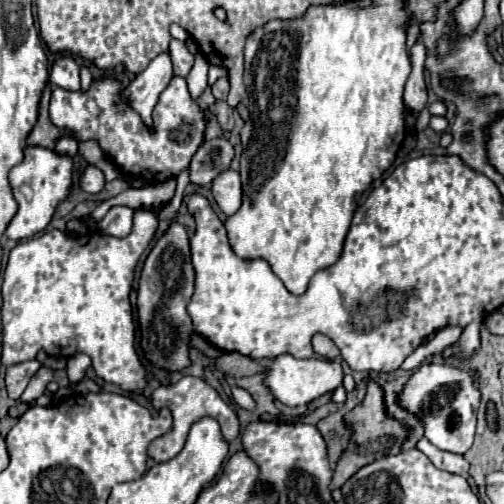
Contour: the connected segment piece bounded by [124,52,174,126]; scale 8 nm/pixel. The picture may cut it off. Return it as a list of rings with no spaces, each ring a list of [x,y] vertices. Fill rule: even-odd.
[[[170,52],[158,54],[144,72],[136,74],[136,78],[124,90],[124,96],[130,100],[130,106],[140,114],[140,118],[150,126],[152,108],[158,102],[158,94],[172,80],[172,58]]]

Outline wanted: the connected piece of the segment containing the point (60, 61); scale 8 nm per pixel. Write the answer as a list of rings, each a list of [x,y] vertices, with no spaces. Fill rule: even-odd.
[[[60,56],[52,64],[50,70],[50,84],[60,86],[64,90],[78,90],[80,88],[80,76],[78,76],[78,64],[72,56]]]

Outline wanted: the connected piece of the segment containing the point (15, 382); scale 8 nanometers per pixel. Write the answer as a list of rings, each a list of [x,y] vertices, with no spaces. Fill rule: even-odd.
[[[28,360],[28,362],[20,362],[6,368],[6,390],[12,400],[18,400],[22,396],[28,380],[36,374],[40,366],[42,364],[38,360]]]

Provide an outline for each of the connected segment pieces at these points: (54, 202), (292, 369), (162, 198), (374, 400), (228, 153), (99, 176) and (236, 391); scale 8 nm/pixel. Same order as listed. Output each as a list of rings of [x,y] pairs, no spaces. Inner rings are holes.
[[[26,146],[24,160],[10,170],[10,184],[18,202],[18,212],[6,228],[10,240],[26,240],[42,232],[52,220],[58,204],[62,204],[72,192],[72,158],[58,154],[42,146]]]
[[[282,354],[274,358],[274,364],[268,370],[266,382],[274,398],[278,398],[286,406],[298,406],[298,404],[308,404],[326,392],[334,392],[336,388],[342,386],[342,380],[344,380],[344,372],[336,360],[326,360],[326,358],[298,360],[298,358],[292,358],[290,354]]]
[[[166,180],[166,182],[160,182],[160,184],[154,184],[154,186],[146,186],[146,188],[130,188],[106,202],[102,202],[94,212],[92,212],[92,218],[100,220],[110,206],[114,204],[122,204],[122,206],[130,206],[134,210],[138,208],[146,208],[146,210],[158,210],[162,208],[174,194],[174,188],[176,188],[176,180]]]
[[[370,380],[368,382],[368,392],[362,400],[360,406],[356,406],[348,416],[346,420],[350,422],[352,420],[352,428],[354,428],[354,438],[350,440],[350,446],[348,450],[342,454],[336,470],[334,470],[334,478],[332,478],[332,484],[330,488],[340,488],[352,474],[356,474],[362,466],[366,464],[372,464],[376,460],[380,460],[382,456],[388,456],[388,454],[398,454],[400,452],[400,446],[404,444],[404,440],[410,436],[410,428],[406,424],[402,424],[400,420],[392,418],[386,408],[384,408],[384,390],[374,382]]]
[[[226,138],[204,140],[190,160],[190,182],[198,186],[210,184],[220,172],[228,170],[234,158],[234,146]]]
[[[88,166],[84,172],[82,172],[82,178],[80,178],[80,186],[84,192],[90,192],[90,194],[98,194],[102,188],[104,188],[106,180],[104,180],[104,174],[96,168],[96,166]]]
[[[239,387],[232,388],[232,397],[236,404],[246,410],[254,410],[256,404],[250,394]]]

